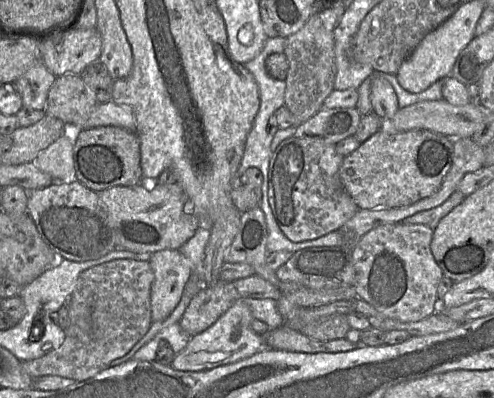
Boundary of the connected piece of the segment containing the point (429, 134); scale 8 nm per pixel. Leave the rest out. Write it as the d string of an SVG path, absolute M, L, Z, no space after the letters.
M415 129L394 134L378 131L345 156L339 175L346 192L359 210L397 208L432 196L437 192L452 164L453 139L429 130Z

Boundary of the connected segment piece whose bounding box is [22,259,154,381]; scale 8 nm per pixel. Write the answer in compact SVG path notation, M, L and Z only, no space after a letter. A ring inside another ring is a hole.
M114 259L95 265L83 271L76 281L72 293L67 297L69 325L65 330L62 345L44 356L24 361L23 368L33 378L42 376L61 376L75 381L93 377L100 371L111 367L110 363L125 356L133 346L148 332L151 319L151 286L154 274L148 261Z

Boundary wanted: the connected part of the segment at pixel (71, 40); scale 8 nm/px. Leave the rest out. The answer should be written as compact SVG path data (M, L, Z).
M77 28L64 34L60 38L53 38L39 44L39 57L56 77L65 74L80 75L92 63L99 61L102 40L96 28Z

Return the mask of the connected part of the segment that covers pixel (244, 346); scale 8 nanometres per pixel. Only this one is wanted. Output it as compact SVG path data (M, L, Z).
M242 297L225 311L211 326L192 336L186 347L177 353L170 366L183 371L201 371L233 363L247 358L266 348L262 335L251 328L254 319L251 310Z

